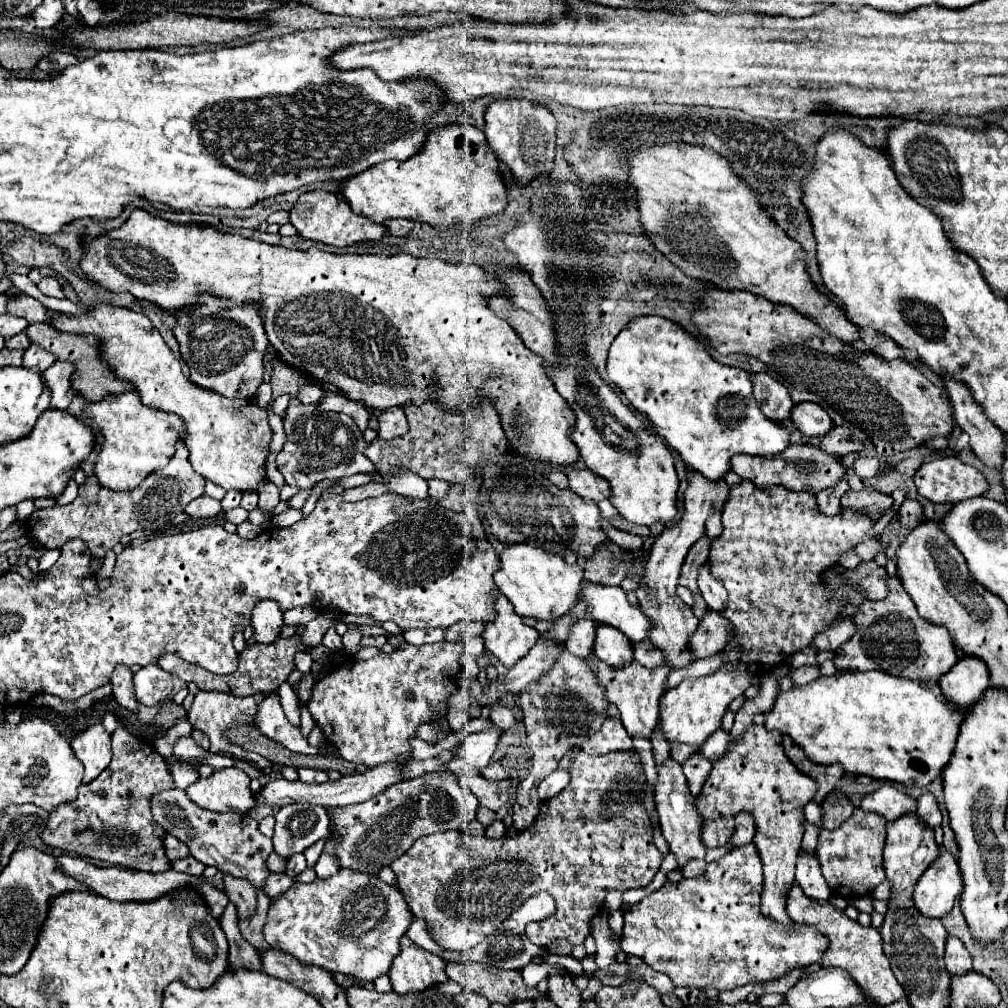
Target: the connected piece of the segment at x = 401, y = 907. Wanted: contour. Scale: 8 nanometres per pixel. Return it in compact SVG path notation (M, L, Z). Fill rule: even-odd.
M341 868L331 878L315 878L311 884L295 882L285 894L277 896L269 908L267 922L263 928L263 936L267 944L273 948L291 954L301 964L321 966L327 972L341 972L363 982L373 982L383 976L391 968L391 960L401 952L399 940L407 932L411 924L411 910L399 888L391 888L383 884L377 876L353 872L349 868Z

